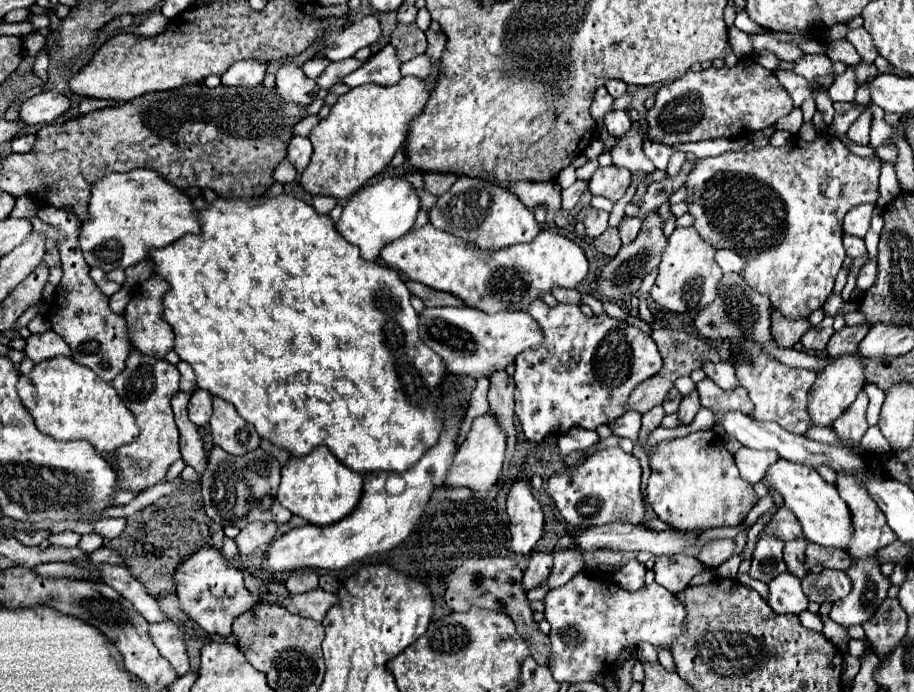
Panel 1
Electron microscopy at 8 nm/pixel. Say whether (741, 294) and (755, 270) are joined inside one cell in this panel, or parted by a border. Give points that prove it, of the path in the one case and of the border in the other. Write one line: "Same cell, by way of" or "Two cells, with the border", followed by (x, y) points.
Two cells, with the border (743, 275), (745, 283), (749, 287), (755, 288), (760, 294), (768, 296), (772, 310)

